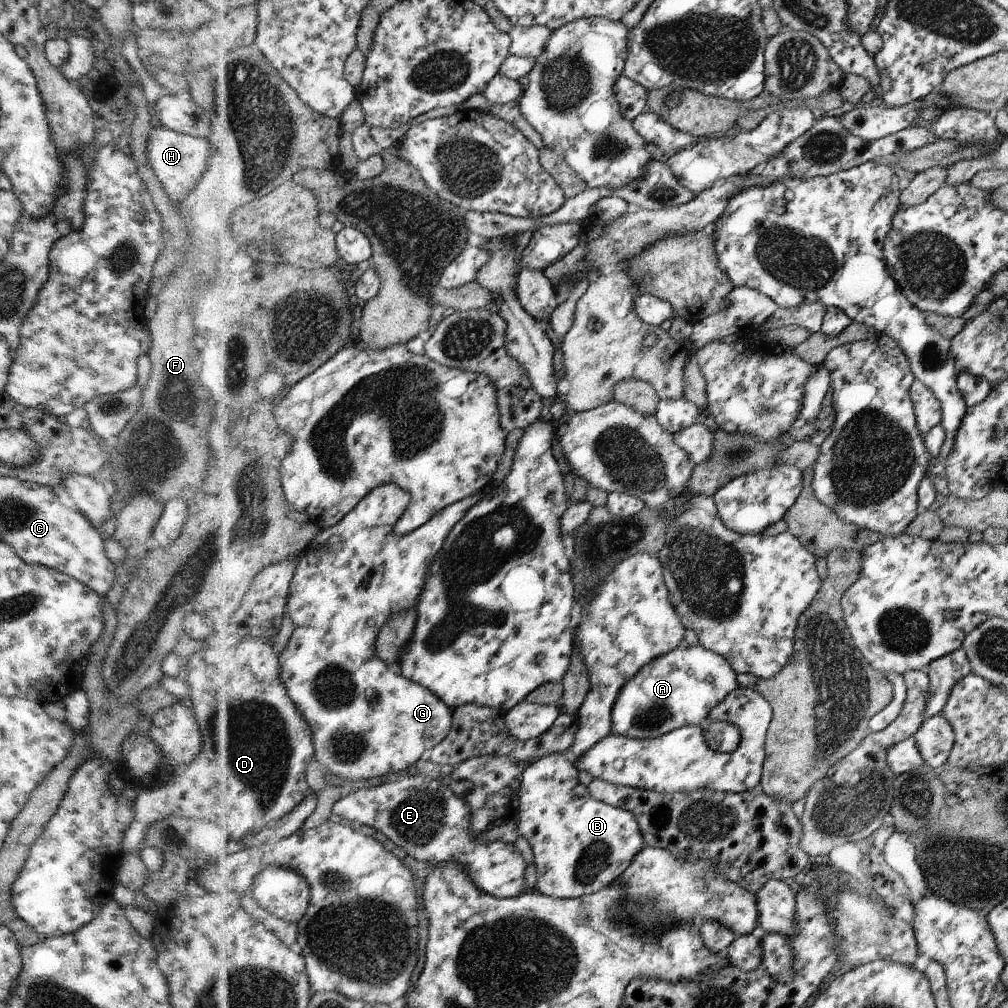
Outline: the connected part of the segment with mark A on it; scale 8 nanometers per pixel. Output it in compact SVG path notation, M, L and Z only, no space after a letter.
M682 643L676 649L648 662L625 685L617 696L612 712L612 729L615 735L631 739L655 739L688 725L702 725L712 710L733 690L736 690L736 674L730 670L730 662L722 655L703 647L700 643L689 646Z

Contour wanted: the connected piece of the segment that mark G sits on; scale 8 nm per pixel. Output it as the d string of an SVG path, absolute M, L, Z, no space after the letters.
M394 483L382 485L380 489L376 489L373 493L370 493L340 525L335 526L333 529L322 529L316 535L316 538L305 548L304 552L302 552L299 567L291 586L290 596L288 597L288 611L294 622L295 631L287 647L282 652L281 677L289 690L290 696L297 703L302 714L305 715L305 719L310 723L316 747L315 756L327 768L329 773L341 776L347 782L358 782L358 780L370 780L371 778L376 781L379 776L384 776L384 774L393 772L400 774L401 770L406 772L407 768L412 766L412 764L420 764L423 761L422 756L426 754L426 750L435 749L453 732L454 709L448 706L448 703L444 702L439 696L436 696L432 690L406 678L397 666L392 666L386 662L377 653L377 640L382 627L388 624L388 619L394 613L409 609L410 607L417 608L419 596L422 594L424 585L429 577L430 565L440 556L446 544L446 539L450 536L454 528L456 528L456 525L463 518L466 518L466 513L482 499L487 490L485 489L482 493L476 493L472 497L465 498L464 501L449 506L448 509L444 509L440 514L437 514L436 517L430 520L429 523L421 526L420 529L415 530L413 533L401 535L397 533L397 524L408 510L409 504L411 503L411 492Z

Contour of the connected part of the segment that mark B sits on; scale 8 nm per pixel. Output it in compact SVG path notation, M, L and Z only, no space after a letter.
M564 752L550 753L532 760L522 771L518 784L519 807L515 823L519 834L530 842L535 856L536 890L554 898L571 899L591 895L617 883L645 845L635 814L595 799L586 786L578 782L578 772L573 760L567 759Z

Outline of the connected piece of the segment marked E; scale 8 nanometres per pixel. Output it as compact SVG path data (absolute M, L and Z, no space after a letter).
M400 776L395 782L382 784L381 782L371 788L362 788L357 792L345 794L334 807L338 816L352 820L366 826L371 826L383 832L396 845L405 849L416 860L427 860L434 866L448 861L460 861L467 866L469 877L473 883L486 894L500 898L517 897L524 890L524 872L526 862L514 843L502 841L478 844L474 842L476 835L469 830L469 806L466 799L456 795L450 786L448 778L431 778L423 776Z

